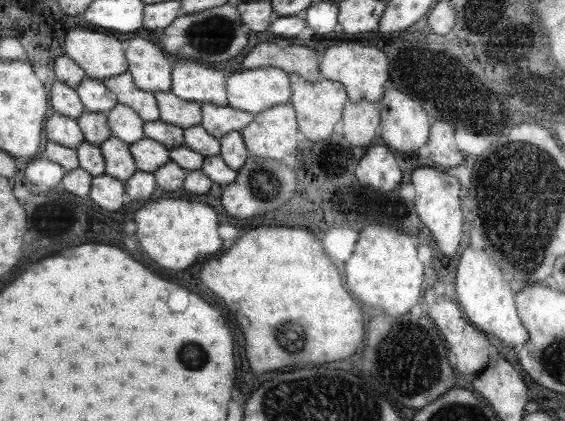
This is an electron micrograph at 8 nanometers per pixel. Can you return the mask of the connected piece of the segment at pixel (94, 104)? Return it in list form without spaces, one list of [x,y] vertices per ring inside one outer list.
[[[86,78],[75,90],[87,111],[107,113],[118,103],[114,95],[103,81]]]

